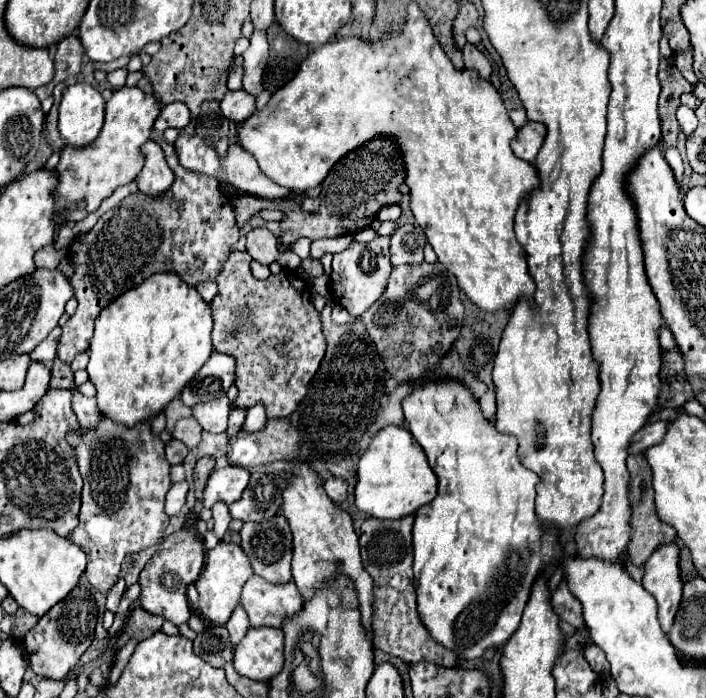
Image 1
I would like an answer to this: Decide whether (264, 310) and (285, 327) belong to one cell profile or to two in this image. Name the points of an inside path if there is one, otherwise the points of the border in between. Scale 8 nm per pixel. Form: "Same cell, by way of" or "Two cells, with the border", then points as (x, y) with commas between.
Same cell, by way of (279, 320)

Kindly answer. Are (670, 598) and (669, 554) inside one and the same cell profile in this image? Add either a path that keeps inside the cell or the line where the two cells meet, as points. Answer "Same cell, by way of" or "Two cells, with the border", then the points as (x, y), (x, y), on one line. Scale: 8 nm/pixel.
Same cell, by way of (673, 576)

